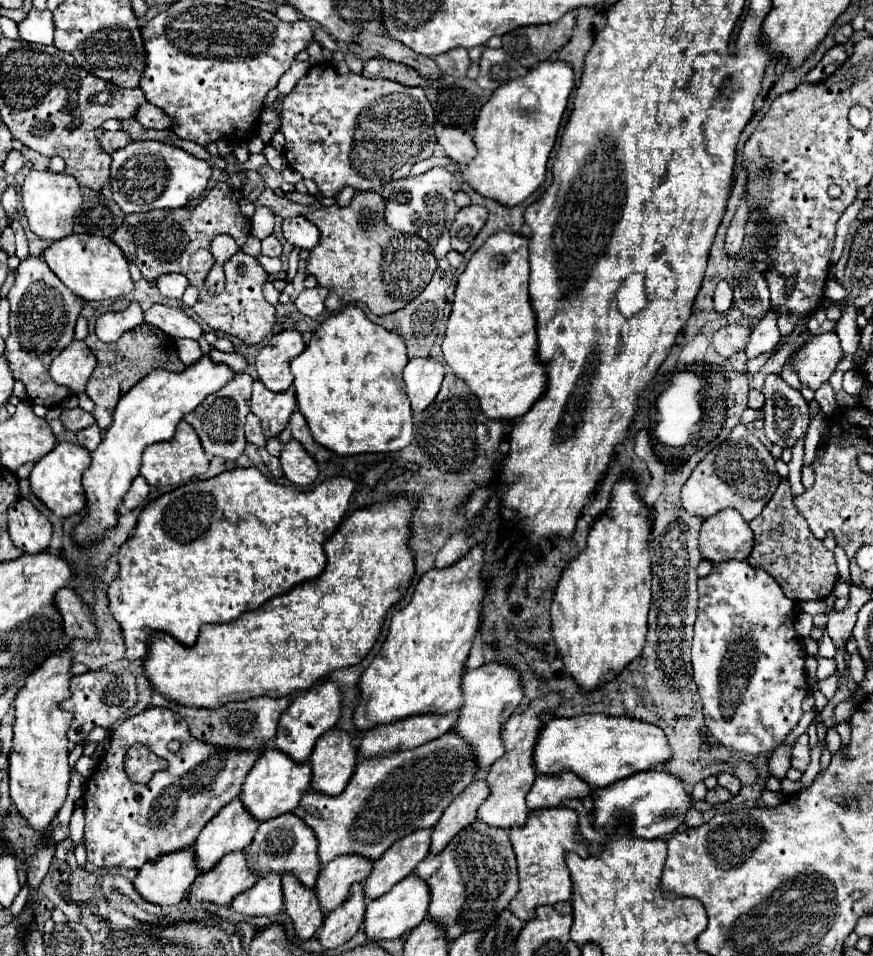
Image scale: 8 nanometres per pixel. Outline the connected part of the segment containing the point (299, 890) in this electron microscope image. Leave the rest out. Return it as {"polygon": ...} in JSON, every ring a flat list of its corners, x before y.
{"polygon":[[282,876,282,892,284,892,284,912,290,916,296,936,300,940,310,940,324,922,322,912,318,910,314,890,298,886,296,878]]}

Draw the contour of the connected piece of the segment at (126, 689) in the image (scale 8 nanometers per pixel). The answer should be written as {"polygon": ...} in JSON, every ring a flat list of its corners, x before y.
{"polygon":[[100,670,100,672,86,672,82,676,72,676,70,698,60,702,62,710,68,710,74,714,68,730,68,738,72,742,82,742,96,726,112,728,112,724,134,704,136,704,136,682,128,670,120,670,120,672]]}

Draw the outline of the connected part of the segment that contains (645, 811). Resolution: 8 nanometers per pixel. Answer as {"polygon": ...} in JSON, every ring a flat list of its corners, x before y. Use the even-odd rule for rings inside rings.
{"polygon":[[644,770,630,778,622,778,606,788,594,788,590,794,594,808,590,812,594,828,612,836,618,832,618,822,628,828,636,838,654,840,660,836,670,836,684,822,684,814,690,808,690,796,684,792,680,778,664,770]]}

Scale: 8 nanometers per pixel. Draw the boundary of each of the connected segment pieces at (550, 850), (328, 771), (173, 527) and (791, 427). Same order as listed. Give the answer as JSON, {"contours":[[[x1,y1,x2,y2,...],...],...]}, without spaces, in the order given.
{"contours":[[[554,808,554,810,534,810,528,816,522,828,508,830,516,862,518,862,518,878,520,890,516,898,508,904,508,910,520,918,530,920,534,916,534,906,540,904,556,904,560,900,572,898,572,878,566,866,566,852,576,852,582,858,590,856,590,842,580,836,578,814,570,808]],[[332,728,322,734,310,756,314,792,326,796,338,796,346,788,350,774,354,772,358,760,358,750,352,746,348,732]],[[236,468,230,472,222,472,210,480,198,480,198,482,188,482,156,500,152,500,150,504,144,506,142,514,138,516,138,524,134,528,134,534,120,546,118,552,118,560,120,560,120,574,118,578,112,580,110,588,108,588,108,600,110,600,110,612,112,616,118,620,118,624,122,626,124,632,124,640,126,640,126,660,138,660,146,654,146,640,154,630,162,630,172,634,178,642,192,646,198,638,198,630,202,624,222,624,222,622,230,622,236,620,242,612,254,610,258,606,262,606,266,600,288,592,294,584,300,584,304,580,316,578,324,566,326,566,326,554,324,554,324,542,334,534,334,530,338,528,338,524,342,522,352,492,354,492,356,484,354,480,346,478,346,476,338,476,338,478,330,478,324,480,320,486,316,486,314,490,308,492,300,492,294,490,290,486,282,486,282,484,274,484,270,482,258,468]],[[768,374,764,380,764,414,766,436,772,444,794,446,794,440,804,436,808,428,808,402,798,390,788,386,780,374]]]}

